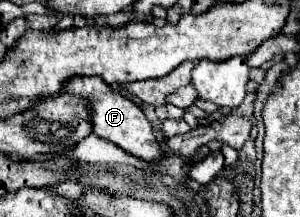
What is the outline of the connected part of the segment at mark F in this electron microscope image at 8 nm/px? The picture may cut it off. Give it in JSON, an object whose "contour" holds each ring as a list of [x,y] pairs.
{"contour":[[[74,76],[64,82],[62,92],[68,92],[76,98],[82,98],[90,104],[88,112],[92,116],[90,122],[92,122],[92,132],[96,136],[120,146],[122,150],[126,150],[138,158],[144,158],[144,160],[156,160],[158,156],[164,154],[162,146],[154,138],[152,124],[146,120],[142,110],[128,96],[112,92],[112,88],[104,80],[100,80],[98,76]]]}

